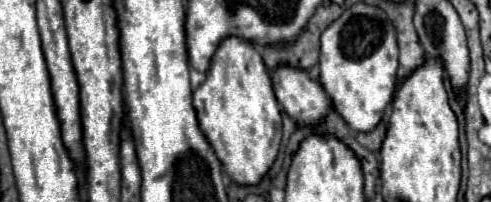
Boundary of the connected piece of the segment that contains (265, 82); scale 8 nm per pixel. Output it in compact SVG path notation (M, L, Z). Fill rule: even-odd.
M226 38L212 58L206 82L194 90L192 106L200 130L214 148L228 178L240 186L260 184L278 156L282 118L268 68L258 50L240 38Z

